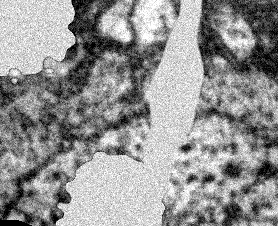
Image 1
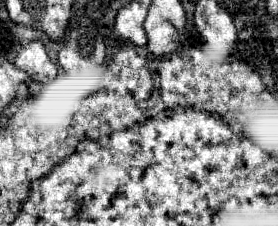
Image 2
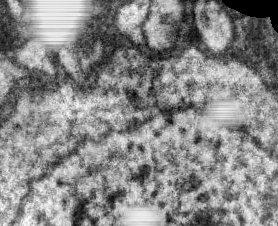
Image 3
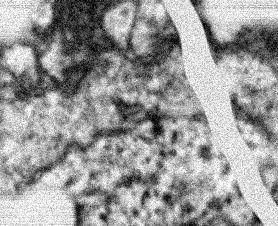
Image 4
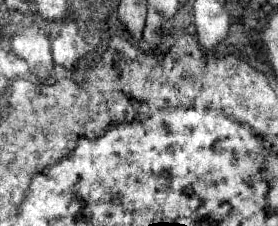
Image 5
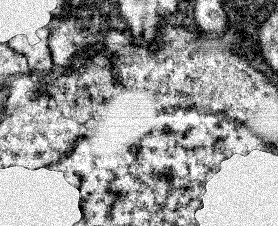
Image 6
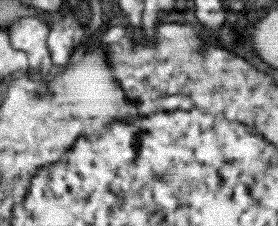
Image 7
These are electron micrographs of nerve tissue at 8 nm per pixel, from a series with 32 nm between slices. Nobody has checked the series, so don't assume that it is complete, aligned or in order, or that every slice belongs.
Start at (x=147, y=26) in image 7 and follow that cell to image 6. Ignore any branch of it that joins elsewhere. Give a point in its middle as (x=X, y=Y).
(x=161, y=0)

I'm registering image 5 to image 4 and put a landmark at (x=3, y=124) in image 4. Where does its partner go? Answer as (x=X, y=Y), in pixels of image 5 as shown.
(x=15, y=117)

